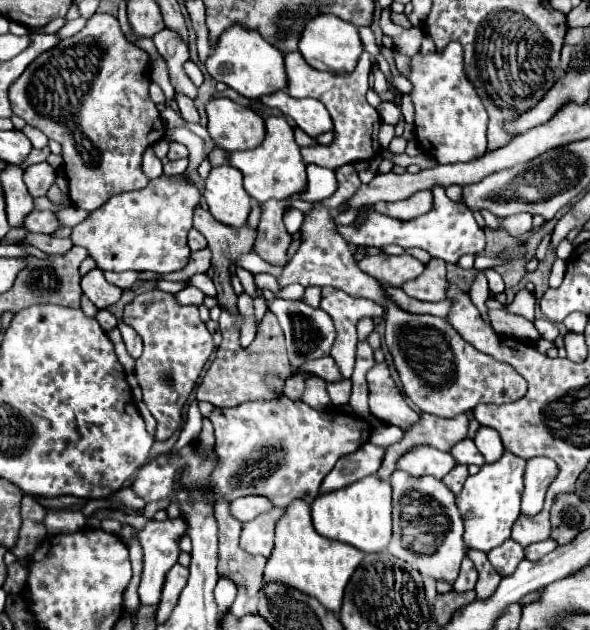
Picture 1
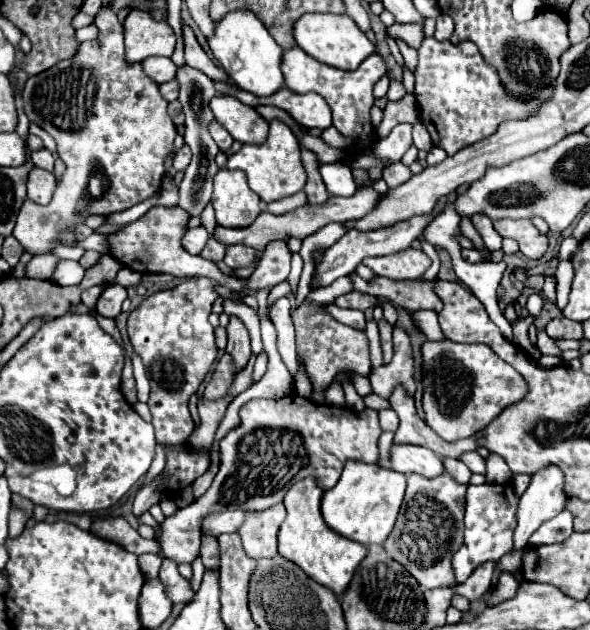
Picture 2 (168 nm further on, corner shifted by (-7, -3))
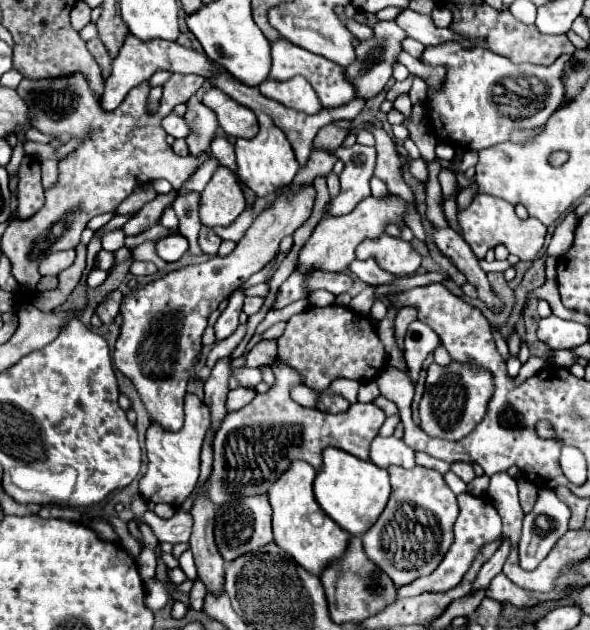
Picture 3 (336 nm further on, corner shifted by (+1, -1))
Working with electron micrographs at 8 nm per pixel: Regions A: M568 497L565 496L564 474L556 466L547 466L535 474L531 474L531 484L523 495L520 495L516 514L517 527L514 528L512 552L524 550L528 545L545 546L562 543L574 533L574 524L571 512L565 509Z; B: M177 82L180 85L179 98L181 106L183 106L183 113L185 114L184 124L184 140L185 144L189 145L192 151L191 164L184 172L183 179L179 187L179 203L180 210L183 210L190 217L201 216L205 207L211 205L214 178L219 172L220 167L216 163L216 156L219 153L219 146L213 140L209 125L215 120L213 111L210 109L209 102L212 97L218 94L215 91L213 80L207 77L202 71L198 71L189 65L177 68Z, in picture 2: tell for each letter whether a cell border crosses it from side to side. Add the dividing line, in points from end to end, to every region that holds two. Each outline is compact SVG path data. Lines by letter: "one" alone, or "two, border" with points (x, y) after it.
A: two, border (564, 508), (551, 518), (545, 519), (539, 525), (530, 535), (527, 542), (529, 544)
B: one

